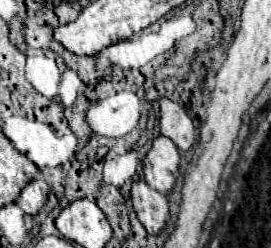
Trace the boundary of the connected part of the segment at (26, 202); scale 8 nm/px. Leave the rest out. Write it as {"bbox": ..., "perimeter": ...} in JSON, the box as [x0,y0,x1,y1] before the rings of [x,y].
{"bbox":[17,178,49,216],"perimeter":[[[35,178],[33,182],[29,182],[21,196],[17,198],[17,206],[25,212],[25,214],[31,214],[35,216],[47,202],[47,194],[49,194],[49,186],[43,178]]]}

